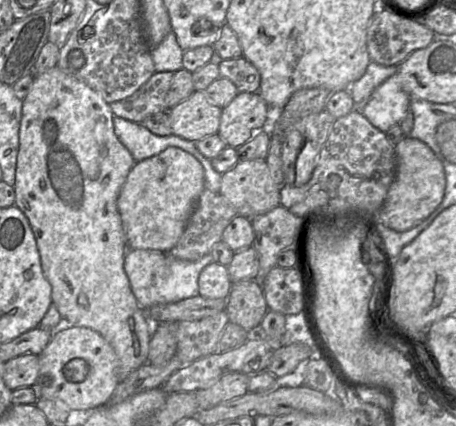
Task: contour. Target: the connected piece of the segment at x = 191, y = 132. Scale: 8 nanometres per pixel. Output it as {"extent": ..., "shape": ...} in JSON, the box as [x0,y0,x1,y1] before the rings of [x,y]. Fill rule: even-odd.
{"extent":[167,90,222,142],"shape":[[[195,90],[167,111],[172,134],[183,139],[197,142],[218,133],[222,108],[214,105],[204,91]]]}

